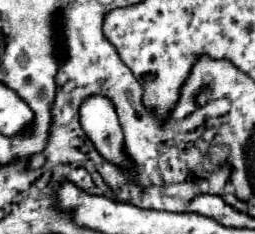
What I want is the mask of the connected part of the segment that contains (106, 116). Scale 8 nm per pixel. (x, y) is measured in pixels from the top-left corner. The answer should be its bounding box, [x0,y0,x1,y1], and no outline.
[79,96,135,170]

